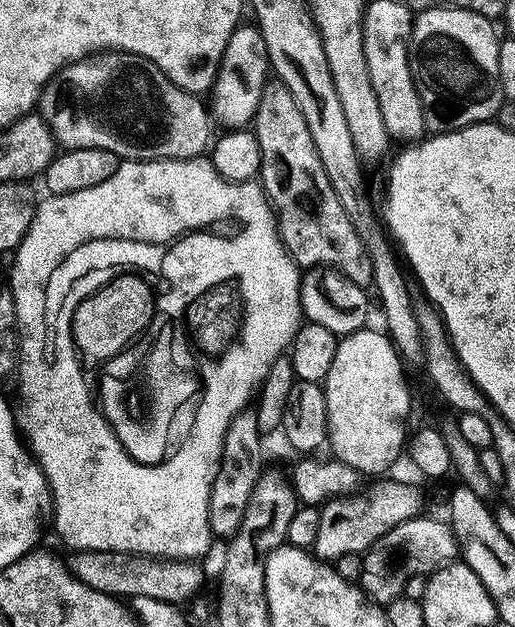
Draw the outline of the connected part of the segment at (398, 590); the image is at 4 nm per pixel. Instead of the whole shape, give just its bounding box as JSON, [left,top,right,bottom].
[358,517,457,605]

